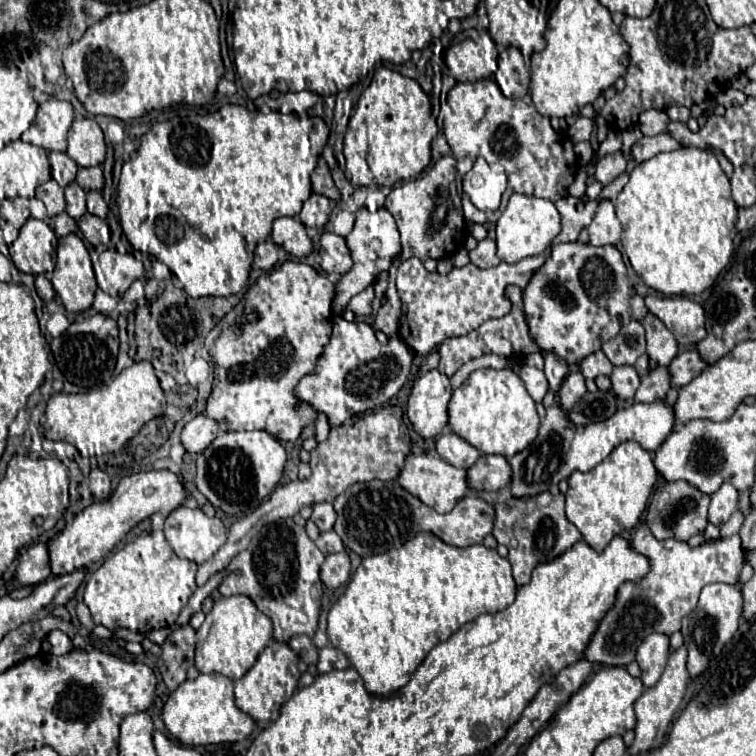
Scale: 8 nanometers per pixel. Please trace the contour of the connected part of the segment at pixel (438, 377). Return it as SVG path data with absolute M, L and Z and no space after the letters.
M438 370L420 376L408 398L408 420L420 438L436 438L448 424L450 380Z

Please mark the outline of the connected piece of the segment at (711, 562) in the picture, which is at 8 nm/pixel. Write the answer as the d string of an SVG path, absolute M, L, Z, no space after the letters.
M640 524L632 534L632 550L646 556L650 562L648 574L638 582L624 582L612 608L600 620L594 636L590 638L584 658L602 666L628 666L634 662L638 646L646 636L660 632L672 636L680 630L680 620L690 614L698 602L700 590L706 584L722 582L736 584L738 574L744 566L744 552L740 546L740 536L718 538L714 542L704 542L690 548L686 542L678 540L656 540L646 524Z

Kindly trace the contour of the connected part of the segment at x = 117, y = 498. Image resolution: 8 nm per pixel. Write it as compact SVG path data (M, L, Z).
M152 470L122 478L112 498L90 504L74 518L74 524L66 526L62 532L50 538L48 554L52 576L68 574L76 568L88 568L92 562L100 562L134 524L150 518L156 512L170 514L174 508L184 504L184 500L186 492L182 480L170 470Z

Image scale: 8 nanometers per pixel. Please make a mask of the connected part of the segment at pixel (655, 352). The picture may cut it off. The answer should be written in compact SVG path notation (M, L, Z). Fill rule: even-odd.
M648 314L642 320L644 328L646 328L646 342L648 342L648 358L660 366L668 366L676 356L678 356L678 342L676 338L670 334L670 330L666 330L666 326L654 318L652 314Z

